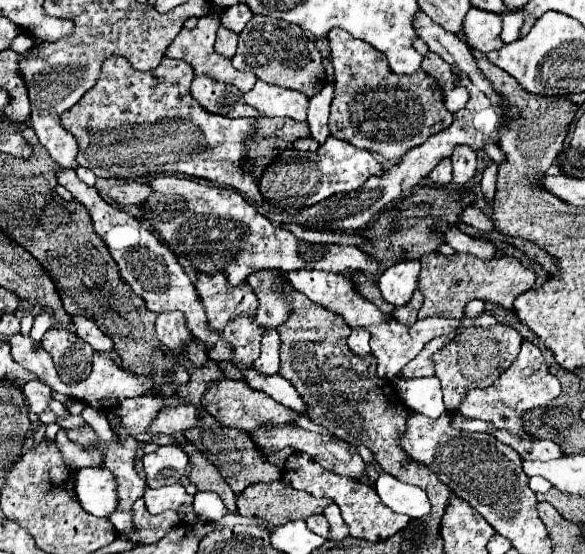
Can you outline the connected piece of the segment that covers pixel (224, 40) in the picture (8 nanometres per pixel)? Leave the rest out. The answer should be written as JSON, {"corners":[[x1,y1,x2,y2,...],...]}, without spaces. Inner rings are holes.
{"corners":[[219,25,217,29,217,41,214,44,214,50,220,55,232,58,235,55,235,49,238,45,238,35]]}

